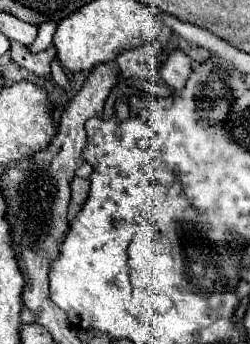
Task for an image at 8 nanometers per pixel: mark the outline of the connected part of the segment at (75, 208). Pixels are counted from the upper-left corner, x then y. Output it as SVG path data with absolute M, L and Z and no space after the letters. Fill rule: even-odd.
M74 177L72 181L72 199L70 199L70 207L68 207L68 215L70 219L80 211L80 207L84 205L86 197L88 197L88 191L90 191L90 181L88 179L82 179L82 177Z

